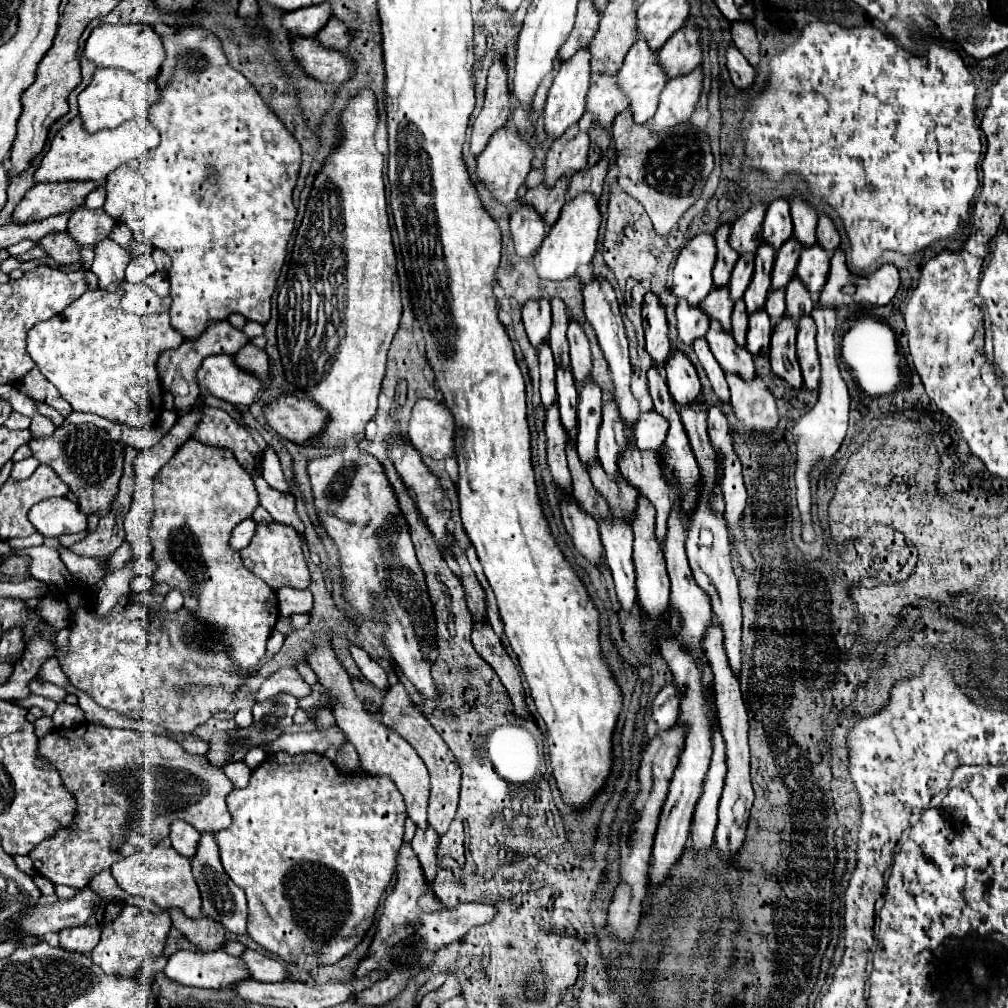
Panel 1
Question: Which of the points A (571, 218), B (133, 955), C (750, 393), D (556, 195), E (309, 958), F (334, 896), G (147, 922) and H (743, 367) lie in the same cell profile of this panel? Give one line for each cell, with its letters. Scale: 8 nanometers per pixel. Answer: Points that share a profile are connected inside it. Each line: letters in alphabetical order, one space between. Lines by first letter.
A
B G
C
D
E F
H

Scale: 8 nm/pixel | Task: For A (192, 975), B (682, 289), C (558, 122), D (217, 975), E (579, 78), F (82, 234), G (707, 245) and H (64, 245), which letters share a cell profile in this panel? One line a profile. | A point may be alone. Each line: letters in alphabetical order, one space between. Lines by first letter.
A D
B G
C E
F
H

